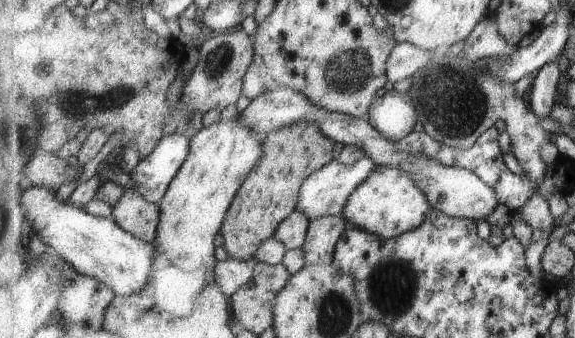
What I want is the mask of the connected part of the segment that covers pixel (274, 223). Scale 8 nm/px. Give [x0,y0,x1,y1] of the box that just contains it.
[221,122,335,263]

